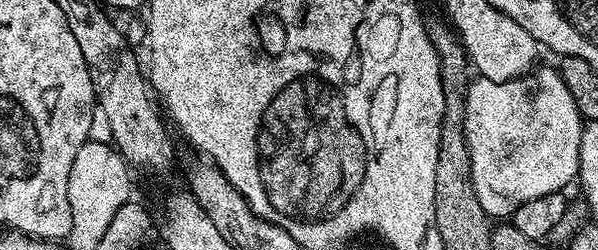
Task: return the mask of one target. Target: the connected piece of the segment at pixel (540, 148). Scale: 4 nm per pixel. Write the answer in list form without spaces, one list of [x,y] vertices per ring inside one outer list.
[[[473,78],[464,102],[464,136],[470,149],[470,169],[474,177],[474,189],[482,209],[493,220],[507,220],[526,201],[546,197],[546,193],[563,192],[568,182],[580,173],[580,152],[572,143],[564,147],[560,131],[528,131],[528,99],[516,99],[524,107],[512,107],[508,103],[508,87],[492,87],[492,81]]]

